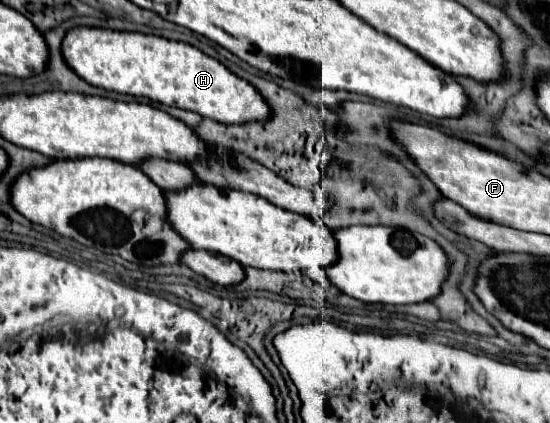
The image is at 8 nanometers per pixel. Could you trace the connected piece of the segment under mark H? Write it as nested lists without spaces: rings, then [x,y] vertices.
[[[73,28],[63,40],[63,56],[83,80],[111,92],[147,96],[149,100],[191,110],[223,124],[245,124],[271,118],[269,104],[253,84],[185,42],[141,32]]]

